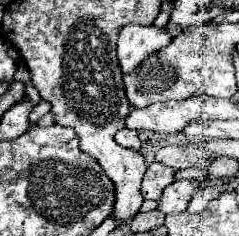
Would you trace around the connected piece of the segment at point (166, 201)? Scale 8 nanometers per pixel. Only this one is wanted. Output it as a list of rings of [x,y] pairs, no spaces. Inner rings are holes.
[[[175,181],[169,187],[165,187],[157,209],[165,215],[185,211],[195,191],[197,191],[197,185],[193,181]]]

